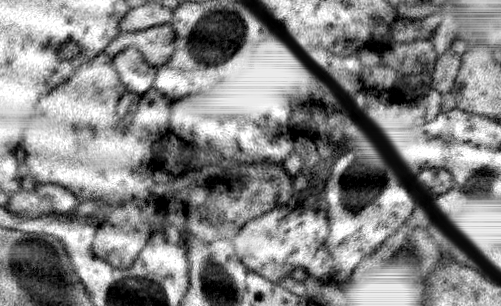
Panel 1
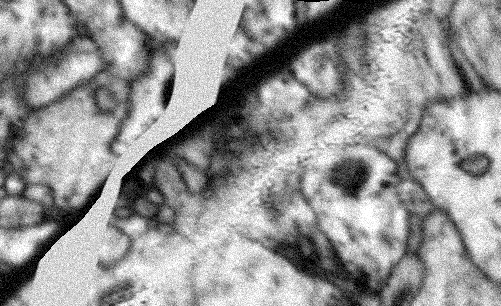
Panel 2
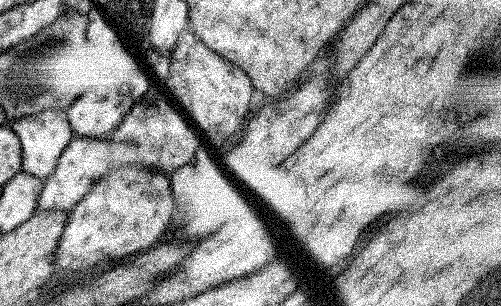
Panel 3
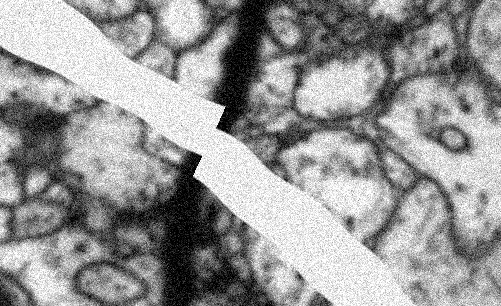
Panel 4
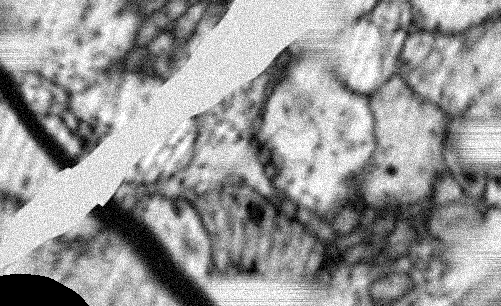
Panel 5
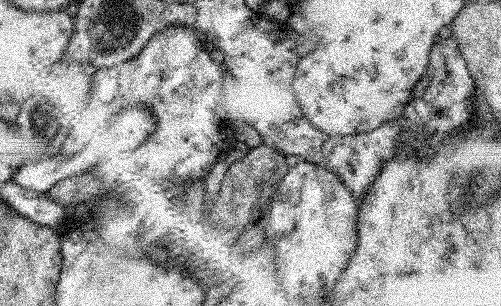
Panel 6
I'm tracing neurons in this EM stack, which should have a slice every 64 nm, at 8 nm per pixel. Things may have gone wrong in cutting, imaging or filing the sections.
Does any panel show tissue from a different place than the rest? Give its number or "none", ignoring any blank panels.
3

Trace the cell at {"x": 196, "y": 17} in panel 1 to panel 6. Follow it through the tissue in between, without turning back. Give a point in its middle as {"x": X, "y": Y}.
{"x": 173, "y": 77}

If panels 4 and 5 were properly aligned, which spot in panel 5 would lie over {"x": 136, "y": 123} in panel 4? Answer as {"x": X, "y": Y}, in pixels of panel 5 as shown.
{"x": 377, "y": 123}

